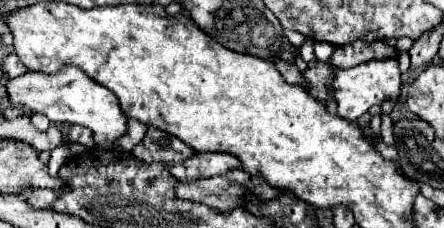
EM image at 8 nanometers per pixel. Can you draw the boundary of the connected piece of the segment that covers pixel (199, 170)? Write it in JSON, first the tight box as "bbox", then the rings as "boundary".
{"bbox":[167,153,241,183],"boundary":[[[197,153],[195,159],[187,159],[187,163],[167,165],[171,175],[175,175],[181,183],[189,183],[195,179],[207,179],[213,175],[225,175],[233,169],[241,169],[239,159],[227,153]]]}

